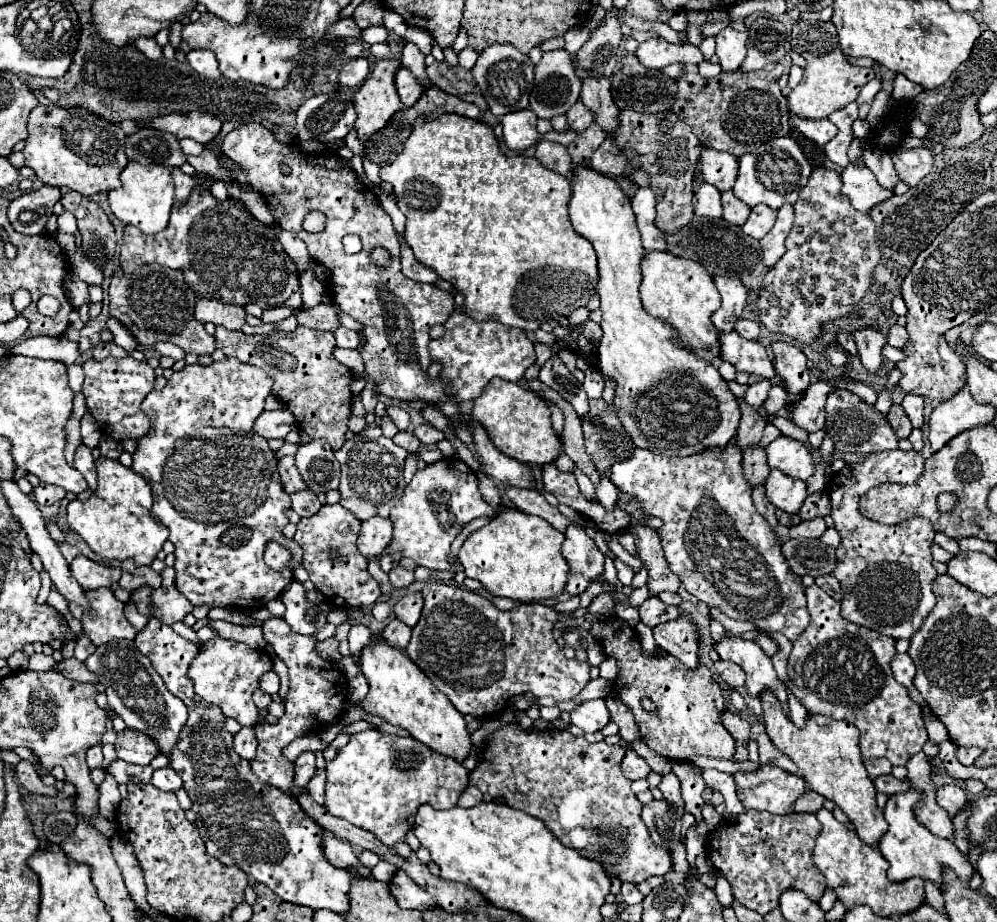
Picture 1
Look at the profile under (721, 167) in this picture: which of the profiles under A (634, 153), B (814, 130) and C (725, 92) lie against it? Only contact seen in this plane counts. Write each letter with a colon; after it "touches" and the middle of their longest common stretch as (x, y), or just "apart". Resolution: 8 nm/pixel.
A: touches (698, 159)
B: apart
C: touches (721, 150)

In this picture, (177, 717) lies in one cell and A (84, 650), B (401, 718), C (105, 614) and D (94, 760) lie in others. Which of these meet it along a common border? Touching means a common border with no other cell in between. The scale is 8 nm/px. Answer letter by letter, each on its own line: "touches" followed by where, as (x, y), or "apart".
A: touches (91, 654)
B: apart
C: touches (116, 639)
D: apart

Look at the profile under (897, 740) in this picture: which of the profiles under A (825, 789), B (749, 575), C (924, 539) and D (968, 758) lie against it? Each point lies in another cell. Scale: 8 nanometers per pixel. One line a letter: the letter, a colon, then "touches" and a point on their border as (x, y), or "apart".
A: touches (849, 723)
B: touches (809, 616)
C: touches (863, 626)
D: apart

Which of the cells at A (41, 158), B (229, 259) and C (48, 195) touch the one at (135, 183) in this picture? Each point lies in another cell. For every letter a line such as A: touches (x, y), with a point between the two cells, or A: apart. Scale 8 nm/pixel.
A: touches (119, 179)
B: touches (154, 233)
C: apart

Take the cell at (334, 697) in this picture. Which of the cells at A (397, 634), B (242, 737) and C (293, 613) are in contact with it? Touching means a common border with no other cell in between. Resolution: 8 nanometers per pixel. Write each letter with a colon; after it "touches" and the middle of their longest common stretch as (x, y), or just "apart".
A: apart
B: touches (256, 743)
C: touches (293, 630)

